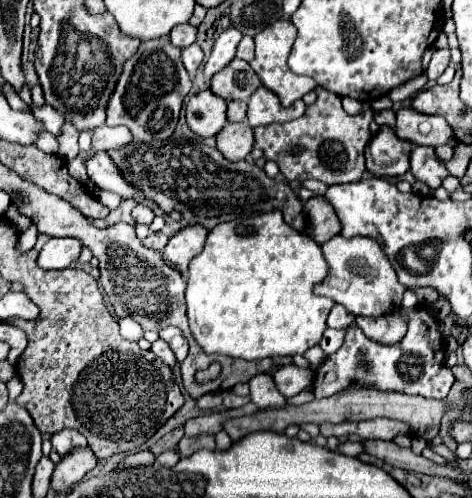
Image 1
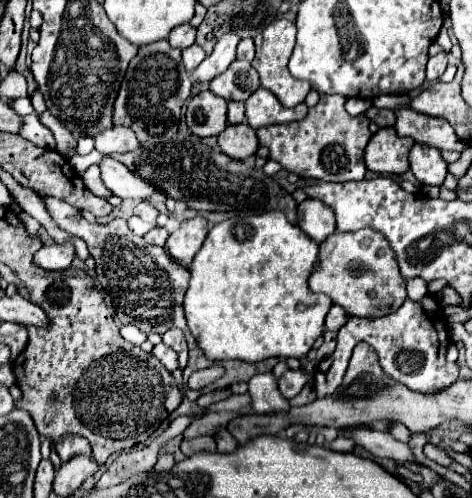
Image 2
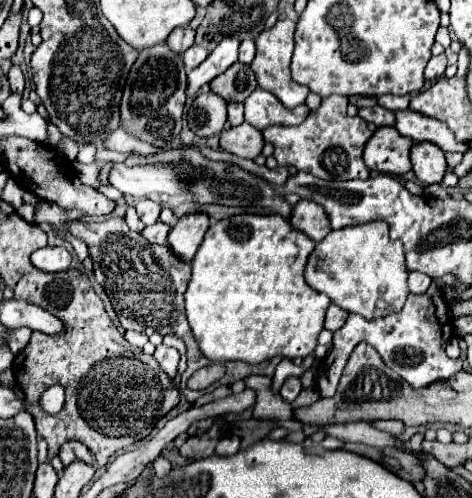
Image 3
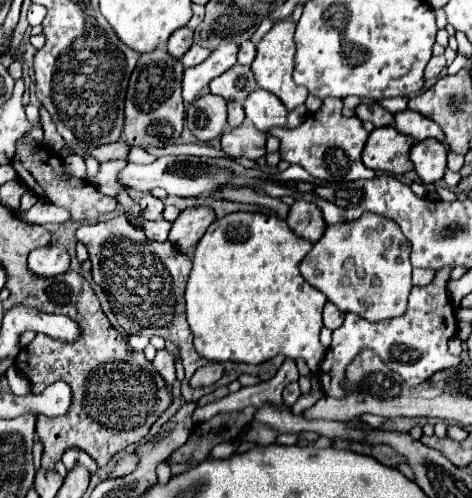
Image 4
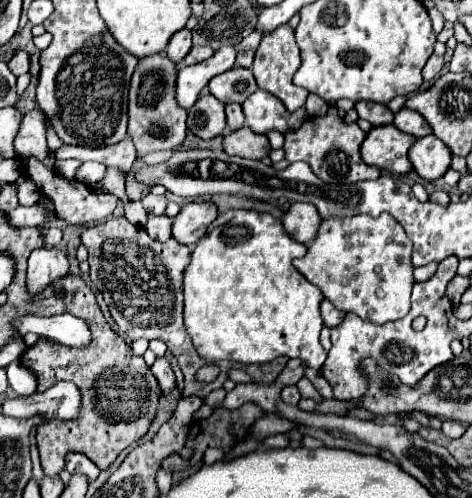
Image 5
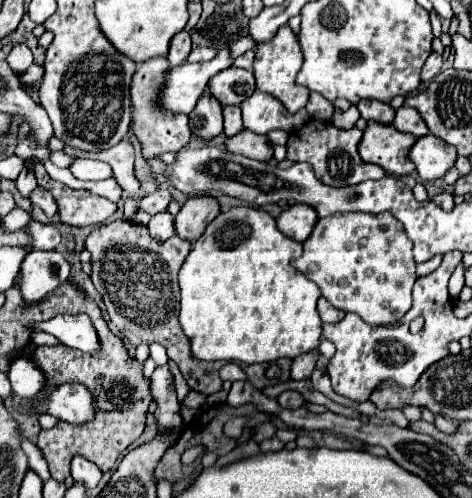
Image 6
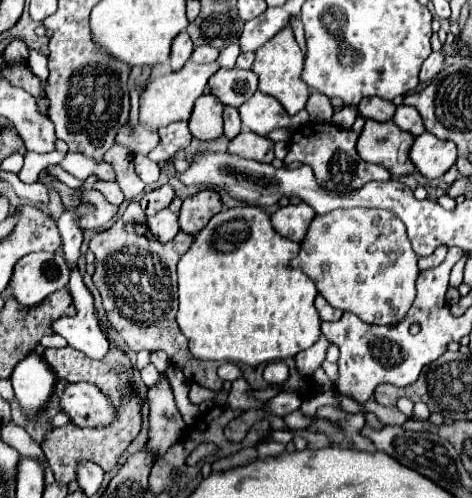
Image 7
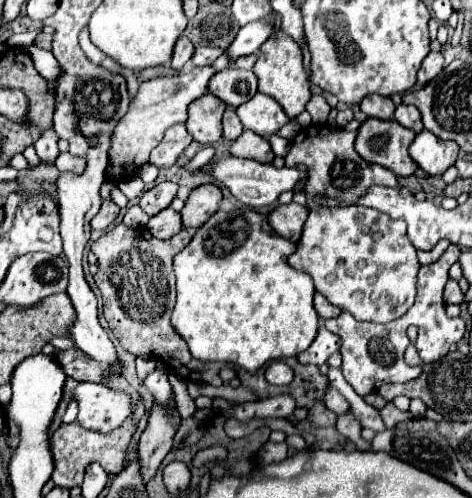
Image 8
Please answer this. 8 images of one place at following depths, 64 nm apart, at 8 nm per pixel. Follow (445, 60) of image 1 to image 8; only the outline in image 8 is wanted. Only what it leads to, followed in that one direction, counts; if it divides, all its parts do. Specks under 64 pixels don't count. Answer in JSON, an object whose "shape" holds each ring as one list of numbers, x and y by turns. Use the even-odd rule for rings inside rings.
{"shape":[[430,52,430,54,424,58,422,68,420,68,420,72,418,72,418,84,422,86,422,84,430,82,442,68,444,68,444,58,442,58,442,54,440,54,440,52]]}

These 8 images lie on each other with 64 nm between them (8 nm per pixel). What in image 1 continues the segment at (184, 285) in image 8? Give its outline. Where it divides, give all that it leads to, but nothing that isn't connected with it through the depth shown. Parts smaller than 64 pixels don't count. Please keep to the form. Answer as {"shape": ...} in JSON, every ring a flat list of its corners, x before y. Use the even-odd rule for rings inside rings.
{"shape":[[280,210,218,224,208,234,204,250,190,262,186,272,190,330,206,354,226,354,249,361,304,354,322,340,326,318,334,306,330,298,314,294,314,286,320,284,326,274,328,264,320,246,308,234,288,226]]}

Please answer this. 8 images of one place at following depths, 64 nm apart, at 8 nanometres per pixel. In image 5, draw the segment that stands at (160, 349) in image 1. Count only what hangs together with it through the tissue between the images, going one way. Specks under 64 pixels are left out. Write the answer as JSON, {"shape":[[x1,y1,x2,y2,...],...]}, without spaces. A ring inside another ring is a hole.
{"shape":[[156,358,154,364,152,364,152,372,162,388,164,394,168,394,174,386,176,386,176,380,174,380,174,372,170,368,170,362,166,358]]}

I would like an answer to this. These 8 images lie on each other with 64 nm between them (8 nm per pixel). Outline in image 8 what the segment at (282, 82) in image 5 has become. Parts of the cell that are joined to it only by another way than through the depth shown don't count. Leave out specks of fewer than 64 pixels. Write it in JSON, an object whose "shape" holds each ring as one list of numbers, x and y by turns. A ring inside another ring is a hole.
{"shape":[[276,32,272,38,268,38,266,44,260,46,260,56,252,70,258,76,258,92,272,96,290,118,304,112,312,92,310,92,308,76,302,66,302,50,294,38,290,38,284,32]]}

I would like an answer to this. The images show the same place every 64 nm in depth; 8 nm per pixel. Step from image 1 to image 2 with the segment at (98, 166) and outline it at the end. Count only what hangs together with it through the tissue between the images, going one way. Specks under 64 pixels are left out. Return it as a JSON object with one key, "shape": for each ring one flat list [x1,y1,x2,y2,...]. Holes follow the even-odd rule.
{"shape":[[104,156,104,160,98,162,100,166,100,178,102,184,120,198,134,198,134,200,152,200,158,204,158,190,148,184,146,180,138,178,134,172,130,172,124,164,116,162,110,156]]}

